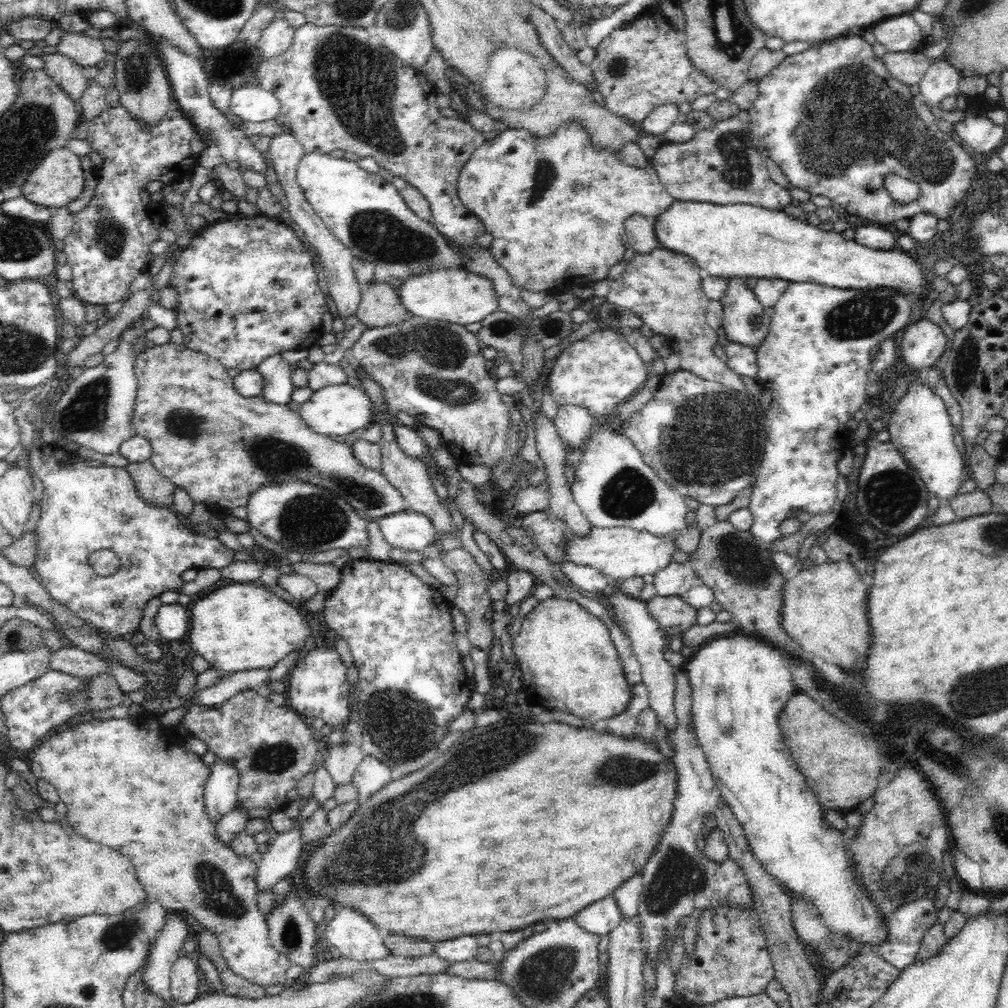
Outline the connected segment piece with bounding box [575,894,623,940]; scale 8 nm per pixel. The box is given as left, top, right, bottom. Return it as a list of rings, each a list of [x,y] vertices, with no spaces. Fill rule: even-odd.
[[[614,894],[590,904],[575,916],[576,925],[603,940],[608,938],[609,933],[623,920],[618,903],[614,901]]]

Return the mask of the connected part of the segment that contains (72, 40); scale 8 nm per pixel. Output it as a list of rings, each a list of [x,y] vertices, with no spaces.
[[[81,32],[64,33],[56,50],[84,68],[96,66],[104,59],[106,51],[101,40],[90,38]]]

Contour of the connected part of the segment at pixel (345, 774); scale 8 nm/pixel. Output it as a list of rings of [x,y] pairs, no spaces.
[[[345,743],[329,745],[329,754],[325,760],[325,767],[332,777],[335,786],[352,783],[353,774],[356,772],[360,761],[366,756],[362,754],[361,745],[355,743]]]

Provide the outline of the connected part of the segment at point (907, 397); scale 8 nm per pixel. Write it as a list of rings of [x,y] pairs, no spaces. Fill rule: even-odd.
[[[923,380],[912,382],[892,412],[887,429],[889,442],[907,465],[920,475],[928,492],[937,496],[940,502],[952,500],[964,480],[964,458],[954,444],[954,426],[944,400],[934,395]]]

